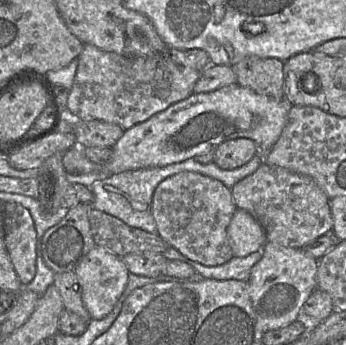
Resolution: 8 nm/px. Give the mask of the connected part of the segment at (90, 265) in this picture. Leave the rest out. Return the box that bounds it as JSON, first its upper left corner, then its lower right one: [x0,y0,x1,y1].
[75,245,130,320]

